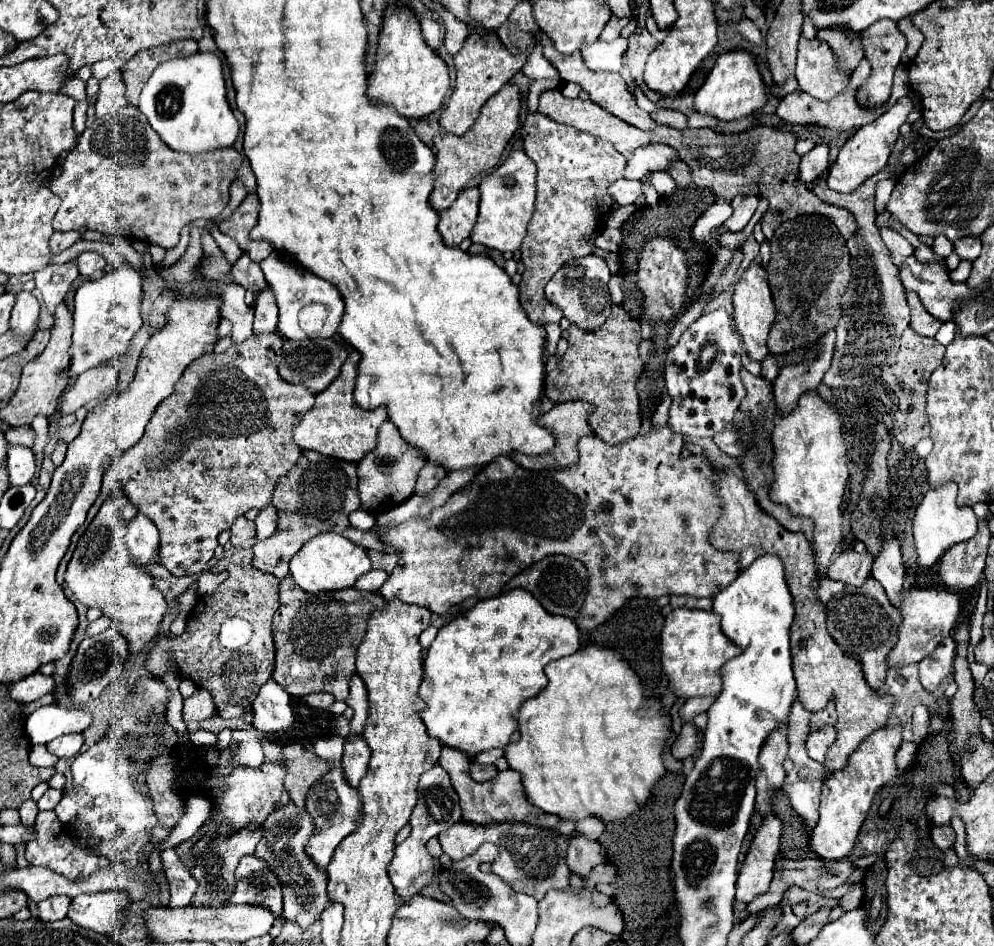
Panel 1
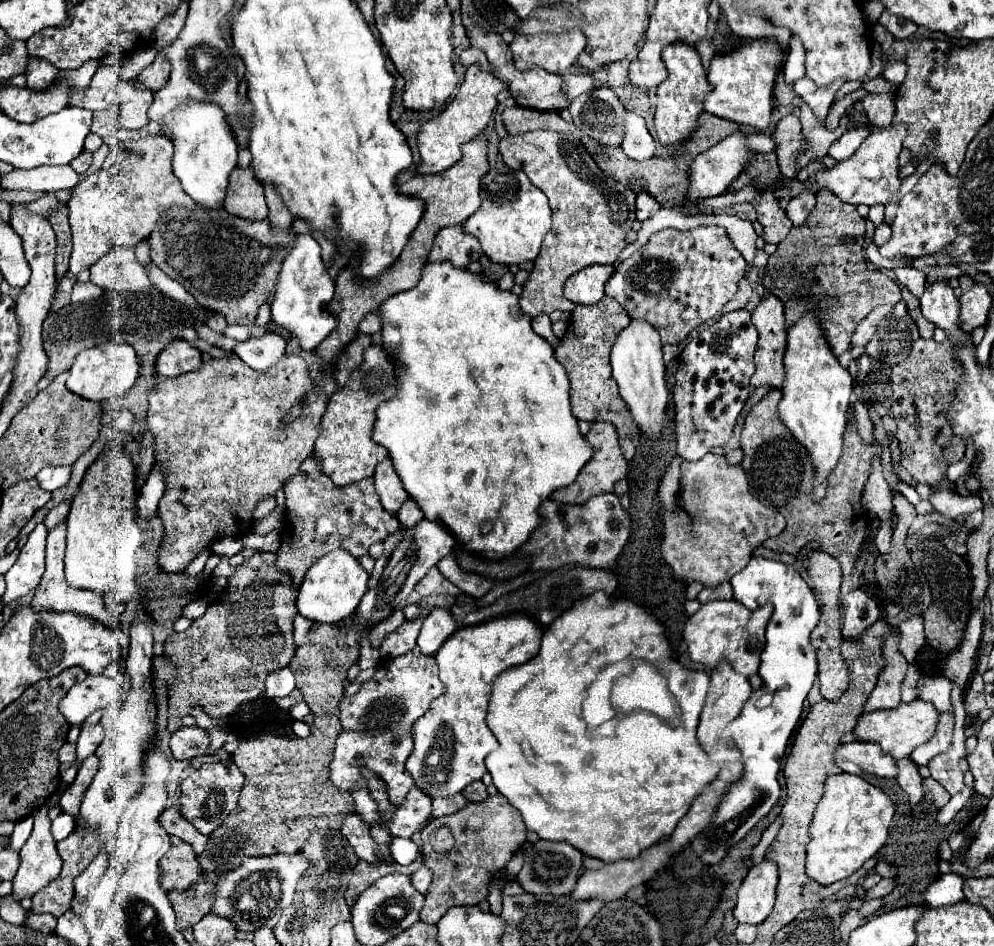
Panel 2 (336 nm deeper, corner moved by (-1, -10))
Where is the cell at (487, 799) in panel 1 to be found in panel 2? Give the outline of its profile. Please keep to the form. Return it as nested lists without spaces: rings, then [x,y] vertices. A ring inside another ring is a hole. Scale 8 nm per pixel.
[[[502,795],[488,797],[482,803],[468,803],[454,815],[436,817],[422,831],[422,863],[432,869],[432,883],[426,893],[424,907],[420,911],[420,921],[436,923],[446,909],[454,905],[478,905],[488,897],[488,883],[502,869],[510,857],[526,841],[526,825],[520,813]],[[440,827],[448,827],[454,835],[454,849],[448,853],[436,853],[430,847],[430,835]]]

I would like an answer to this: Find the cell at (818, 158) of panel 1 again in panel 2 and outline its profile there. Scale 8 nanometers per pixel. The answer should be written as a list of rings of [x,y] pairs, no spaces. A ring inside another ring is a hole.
[[[802,191],[800,195],[796,195],[794,199],[788,201],[786,215],[794,223],[794,227],[800,227],[806,221],[806,217],[810,215],[814,203],[816,203],[816,199],[814,199],[814,193],[812,191]]]

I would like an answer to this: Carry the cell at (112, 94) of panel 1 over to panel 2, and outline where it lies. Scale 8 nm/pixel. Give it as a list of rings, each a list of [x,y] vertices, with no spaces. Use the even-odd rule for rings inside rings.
[[[118,81],[120,95],[120,127],[142,129],[148,123],[148,107],[152,105],[152,91],[136,87],[132,81]]]

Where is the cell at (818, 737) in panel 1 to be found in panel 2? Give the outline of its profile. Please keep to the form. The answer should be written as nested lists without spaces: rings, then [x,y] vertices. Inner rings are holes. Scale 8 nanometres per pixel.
[[[844,743],[834,753],[836,765],[852,775],[878,775],[878,777],[896,777],[896,759],[886,755],[878,743]]]

